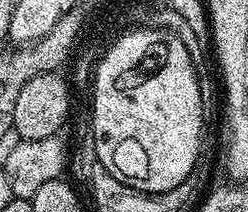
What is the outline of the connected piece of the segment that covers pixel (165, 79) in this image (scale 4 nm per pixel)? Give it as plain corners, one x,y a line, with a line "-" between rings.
145,26
135,27
133,30
126,30
121,33
109,45
106,53
93,70
92,79
92,97
94,96
94,117
91,118
90,124
94,127
94,152
97,163
102,164
121,184
127,184
129,188
134,188
138,192
160,193
172,190
188,178
188,174
196,171
194,164
198,160
198,151
202,148
202,111
204,105
200,98
200,86
198,85
198,75
194,69
194,63
190,57
188,46
183,42
176,33
167,30
162,26

